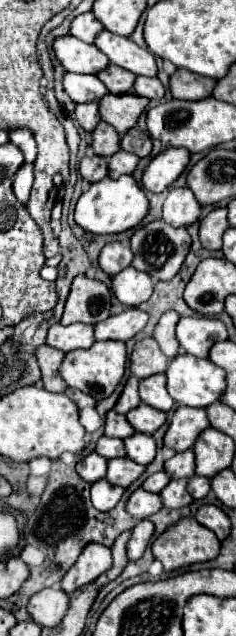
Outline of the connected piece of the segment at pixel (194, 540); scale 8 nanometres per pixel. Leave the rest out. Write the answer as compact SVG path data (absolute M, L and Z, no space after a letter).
M182 518L152 544L154 558L162 562L164 572L180 570L196 562L214 560L218 550L220 542L216 534L206 530L194 518Z

